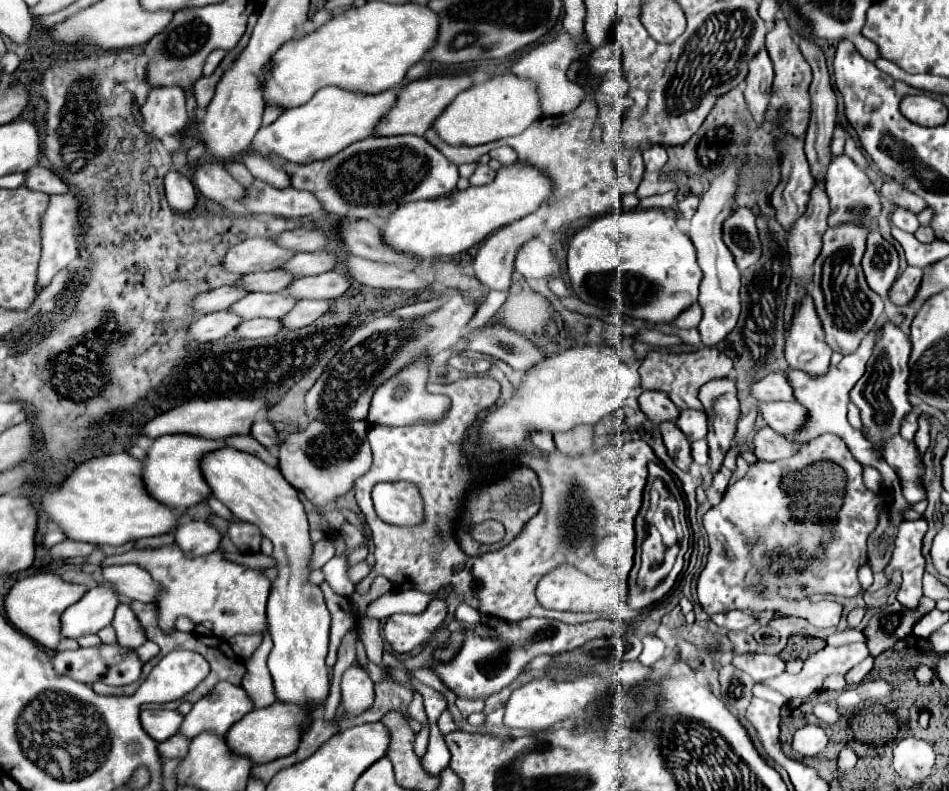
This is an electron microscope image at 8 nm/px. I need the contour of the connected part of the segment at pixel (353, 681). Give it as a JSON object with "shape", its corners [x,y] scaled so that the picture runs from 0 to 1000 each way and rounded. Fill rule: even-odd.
{"shape":[[[377,838],[369,841],[360,853],[360,889],[365,904],[377,904],[386,899],[394,886],[394,863],[388,848]]]}

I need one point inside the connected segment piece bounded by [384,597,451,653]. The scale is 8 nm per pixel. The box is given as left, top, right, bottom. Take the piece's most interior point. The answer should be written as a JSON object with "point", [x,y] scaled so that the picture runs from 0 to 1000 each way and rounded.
{"point":[426,799]}

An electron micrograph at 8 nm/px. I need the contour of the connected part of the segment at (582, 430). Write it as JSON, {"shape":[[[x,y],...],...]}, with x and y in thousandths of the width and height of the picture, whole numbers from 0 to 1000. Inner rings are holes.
{"shape":[[[611,537],[596,547],[584,550],[584,560],[586,560],[586,568],[594,575],[615,575],[624,570],[624,550],[626,550],[626,542],[622,537]]]}

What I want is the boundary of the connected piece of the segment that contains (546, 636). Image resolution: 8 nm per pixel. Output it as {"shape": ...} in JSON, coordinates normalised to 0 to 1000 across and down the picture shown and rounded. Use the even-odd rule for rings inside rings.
{"shape":[[[554,780],[550,785],[525,785],[521,793],[521,805],[508,805],[493,795],[493,815],[489,815],[476,836],[463,838],[459,842],[459,851],[464,858],[481,879],[490,884],[511,885],[529,869],[535,869],[565,828],[586,828],[592,823],[607,820],[615,815],[620,808],[626,805],[651,805],[658,808],[660,800],[666,798],[662,788],[653,785],[622,785],[611,790],[599,790],[586,783],[569,783],[569,780]],[[537,810],[537,813],[533,813]],[[464,843],[464,846],[462,846]]]}

